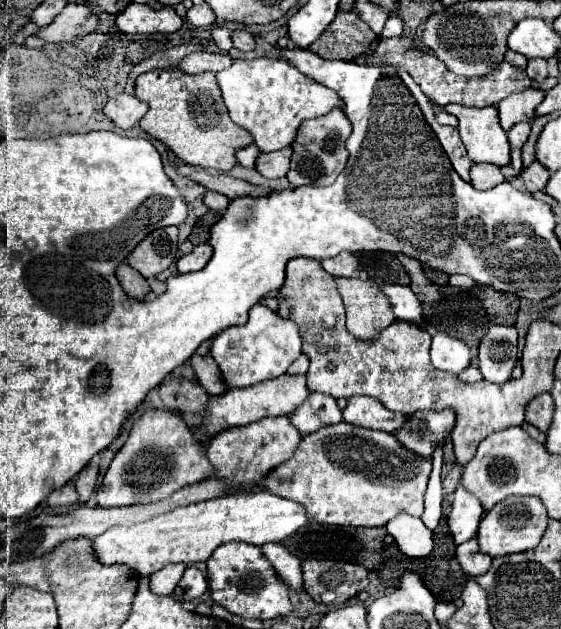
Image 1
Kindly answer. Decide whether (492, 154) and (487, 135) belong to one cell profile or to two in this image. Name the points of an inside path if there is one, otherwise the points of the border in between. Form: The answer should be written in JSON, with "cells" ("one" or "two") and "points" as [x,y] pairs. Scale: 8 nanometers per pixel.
{"cells":"one","points":[[489,153]]}

